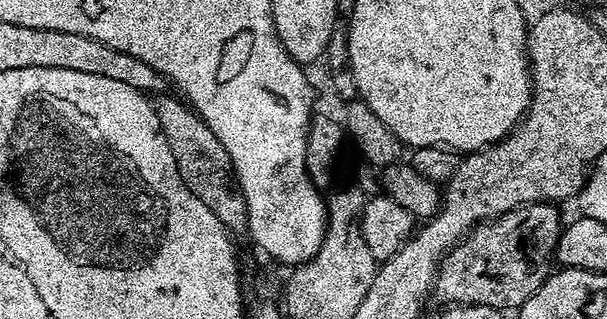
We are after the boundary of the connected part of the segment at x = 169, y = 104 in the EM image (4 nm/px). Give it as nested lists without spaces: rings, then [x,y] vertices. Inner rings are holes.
[[[161,97],[157,101],[159,124],[162,126],[169,143],[170,154],[174,157],[175,165],[178,166],[179,176],[187,184],[187,188],[210,207],[218,218],[223,222],[229,233],[238,236],[248,231],[248,206],[245,196],[233,180],[232,163],[226,148],[218,141],[214,134],[191,105],[181,99]]]

